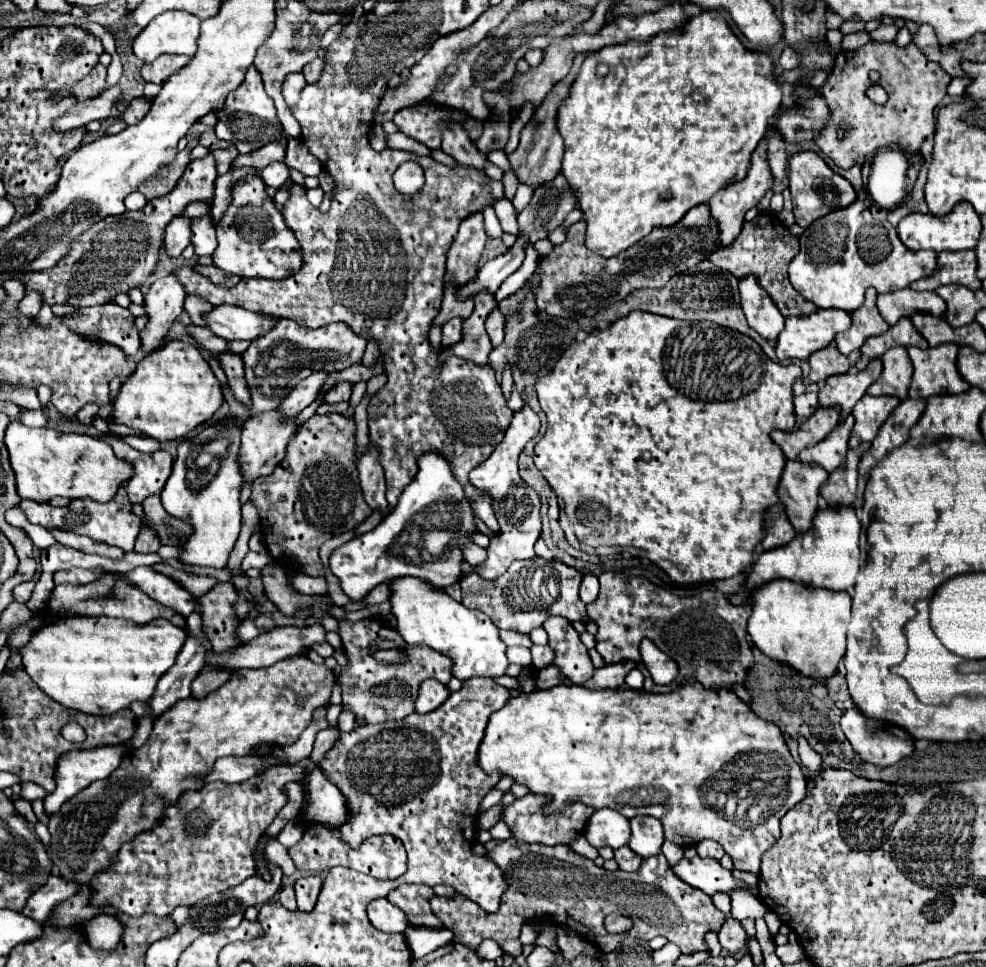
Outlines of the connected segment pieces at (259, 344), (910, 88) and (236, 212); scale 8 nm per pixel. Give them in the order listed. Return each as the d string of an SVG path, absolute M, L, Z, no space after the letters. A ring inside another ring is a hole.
M280 319L268 335L250 343L250 347L242 353L246 381L252 393L252 411L264 413L276 409L298 381L316 371L334 373L360 363L364 349L366 341L360 335L354 335L354 331L350 331L350 327L344 323L332 323L322 329L308 329L290 319Z
M866 43L856 51L840 51L834 59L832 73L822 85L830 119L814 141L840 169L862 163L866 155L882 147L898 145L906 153L916 153L926 135L936 131L934 107L946 95L950 81L952 77L942 71L938 63L928 61L914 43L906 47L896 47L894 43ZM870 71L878 71L878 85L890 95L886 105L876 105L864 95L866 87L870 87Z
M248 175L232 187L232 203L216 227L228 233L218 233L218 247L212 255L212 263L230 275L288 279L302 267L302 251L298 239L286 227L282 213L274 207L274 201L268 199L260 177Z

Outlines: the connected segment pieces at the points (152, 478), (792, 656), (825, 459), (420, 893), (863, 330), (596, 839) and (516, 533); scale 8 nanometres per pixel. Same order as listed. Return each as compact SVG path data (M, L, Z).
M118 441L118 447L112 447L116 455L122 455L122 459L130 459L134 463L134 479L126 485L130 503L142 503L146 497L160 493L164 489L164 483L168 481L172 473L172 457L168 451L156 451L156 453L142 453L126 445L124 441Z
M776 579L752 591L752 615L748 633L754 645L770 659L784 661L804 677L826 681L846 651L846 625L852 599L846 591L814 589L794 581Z
M848 415L842 423L838 423L834 427L834 431L822 439L822 443L816 443L814 447L806 447L798 459L804 463L818 463L822 465L828 473L834 471L836 467L840 467L844 463L844 455L848 451L848 437L854 425L854 417Z
M400 885L388 893L388 901L404 911L408 925L440 929L442 921L430 909L430 897L434 895L428 885Z
M876 289L866 291L864 303L852 311L852 325L848 331L836 335L836 345L844 355L850 355L854 349L860 349L868 337L882 335L890 325L882 319L876 309Z
M606 807L596 809L586 825L584 837L594 849L600 849L600 847L620 849L628 843L630 825L628 825L628 819L614 809L606 809Z
M524 407L520 413L514 415L504 441L494 449L494 453L484 463L474 467L468 475L470 483L476 487L478 493L490 495L492 509L494 509L498 525L500 525L500 531L490 539L486 561L474 569L474 573L480 575L482 579L490 579L490 581L498 579L502 573L506 573L510 563L514 563L518 559L536 557L534 543L538 541L538 537L542 533L540 499L538 499L538 493L526 481L522 481L522 477L518 475L518 455L522 453L524 445L538 433L538 429L540 429L538 415L534 411L530 411L530 407Z

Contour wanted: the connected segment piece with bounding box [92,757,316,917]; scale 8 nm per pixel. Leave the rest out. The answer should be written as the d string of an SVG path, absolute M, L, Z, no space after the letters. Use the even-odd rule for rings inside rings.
M310 757L294 763L272 767L264 773L264 777L252 777L242 783L208 783L202 791L188 791L182 795L174 807L166 809L166 819L148 833L138 835L134 841L124 843L116 855L114 865L108 871L98 873L92 879L92 903L94 905L112 905L132 917L154 913L154 915L170 915L174 907L186 905L192 907L194 903L202 901L212 893L224 893L230 887L236 887L250 875L254 875L254 857L252 849L258 839L266 833L268 825L276 819L280 809L288 803L286 793L282 791L288 781L304 779L316 765Z

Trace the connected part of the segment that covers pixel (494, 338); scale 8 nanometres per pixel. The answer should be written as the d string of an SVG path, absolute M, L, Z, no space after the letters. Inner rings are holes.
M496 307L488 319L486 319L486 331L490 335L490 341L494 347L498 347L504 341L504 325L506 325L506 317L502 315L502 311Z

